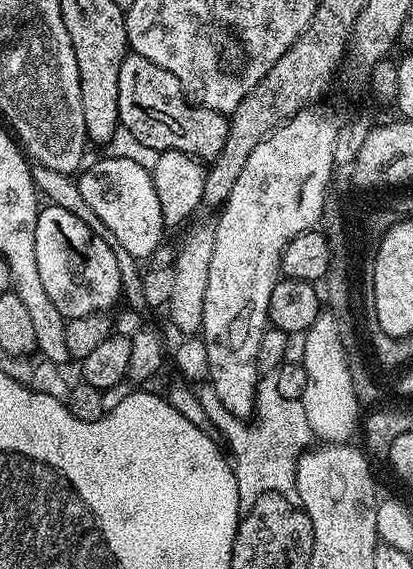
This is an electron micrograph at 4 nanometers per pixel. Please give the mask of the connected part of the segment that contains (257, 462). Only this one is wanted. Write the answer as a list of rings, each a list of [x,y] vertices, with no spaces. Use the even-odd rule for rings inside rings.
[[[266,372],[258,379],[257,402],[251,422],[246,422],[239,416],[232,416],[223,406],[223,402],[219,402],[211,386],[205,386],[205,389],[200,389],[199,392],[207,418],[212,422],[216,435],[223,441],[232,463],[239,490],[239,510],[242,514],[249,512],[251,506],[255,506],[255,498],[259,498],[265,492],[278,492],[290,498],[296,497],[297,460],[315,440],[301,401],[283,398],[283,394],[279,394],[279,386],[275,386],[276,377],[276,372]]]

